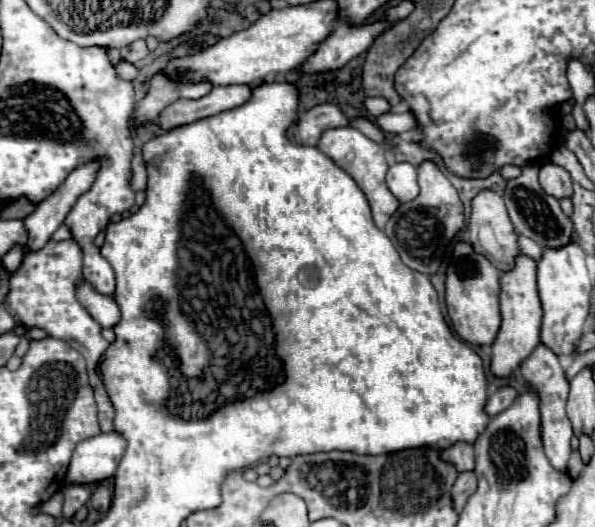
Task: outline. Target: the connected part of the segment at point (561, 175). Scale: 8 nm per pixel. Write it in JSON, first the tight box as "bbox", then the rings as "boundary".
{"bbox":[540,162,572,198],"boundary":[[[546,162],[540,166],[540,186],[546,194],[554,198],[570,198],[572,196],[572,180],[568,170]]]}

